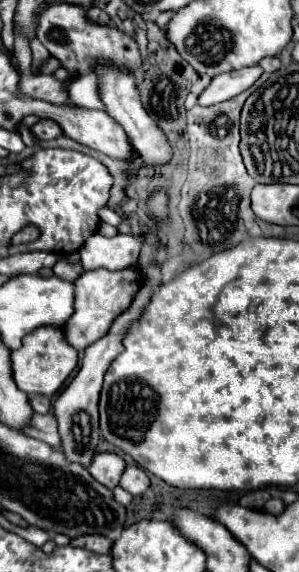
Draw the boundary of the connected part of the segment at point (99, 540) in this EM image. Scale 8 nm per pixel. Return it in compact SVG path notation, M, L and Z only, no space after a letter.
M81 535L81 537L71 539L71 545L73 547L85 547L85 549L95 551L95 553L109 553L113 543L103 535Z

